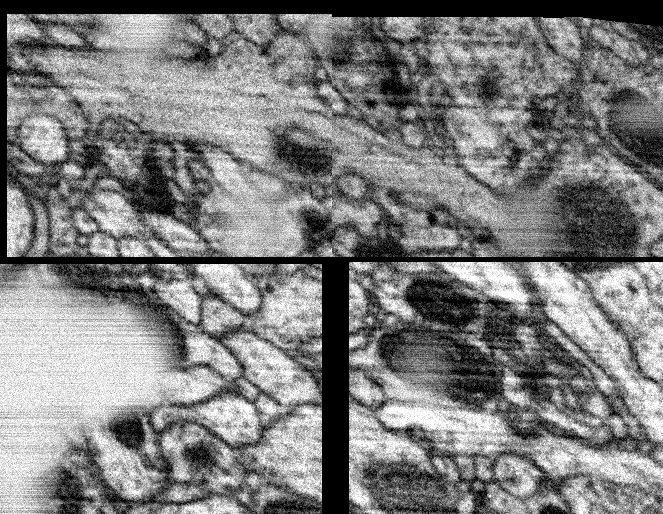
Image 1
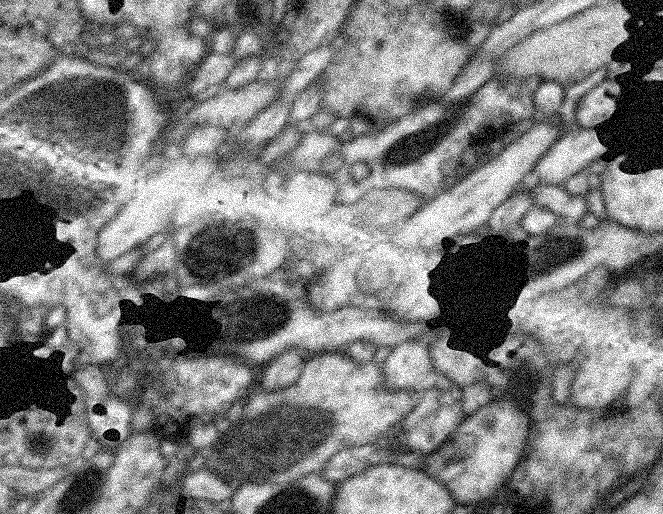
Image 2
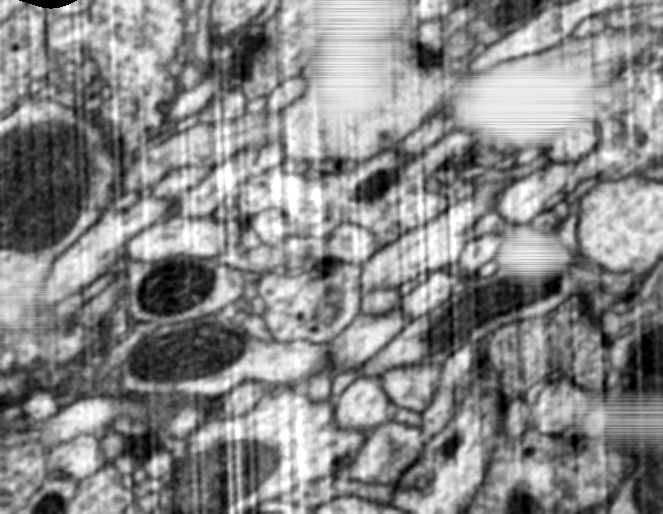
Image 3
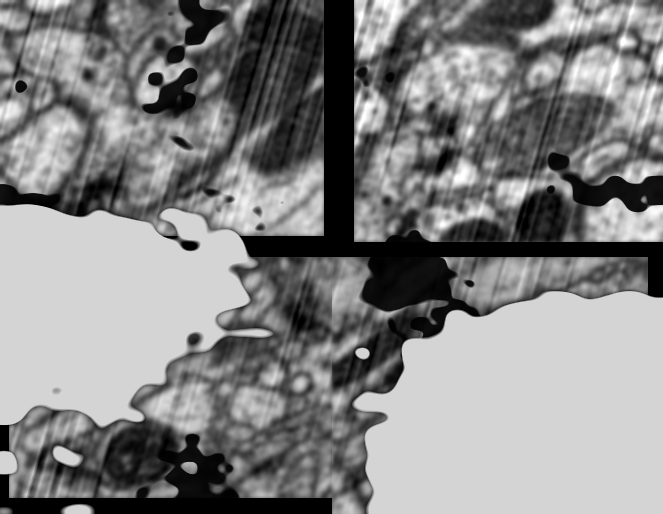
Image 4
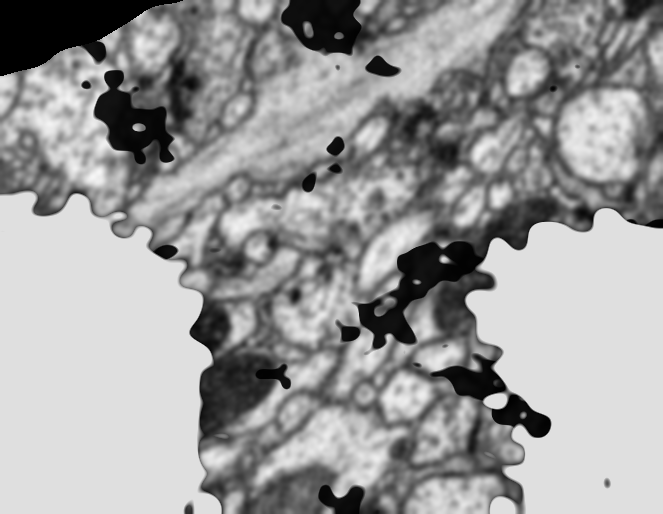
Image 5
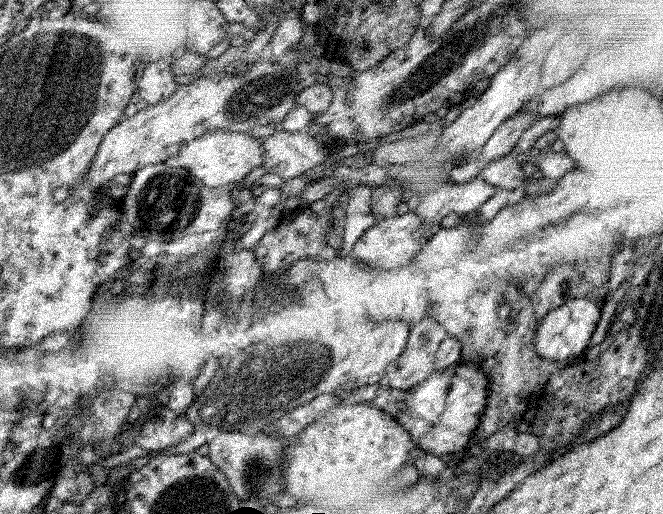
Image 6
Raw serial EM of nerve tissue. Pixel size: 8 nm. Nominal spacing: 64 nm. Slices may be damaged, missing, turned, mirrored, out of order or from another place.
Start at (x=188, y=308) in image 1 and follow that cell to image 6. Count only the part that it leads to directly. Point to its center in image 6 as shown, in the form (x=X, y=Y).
(x=466, y=200)

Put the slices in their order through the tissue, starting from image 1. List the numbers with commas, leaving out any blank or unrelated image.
1, 5, 3, 2, 4, 6

